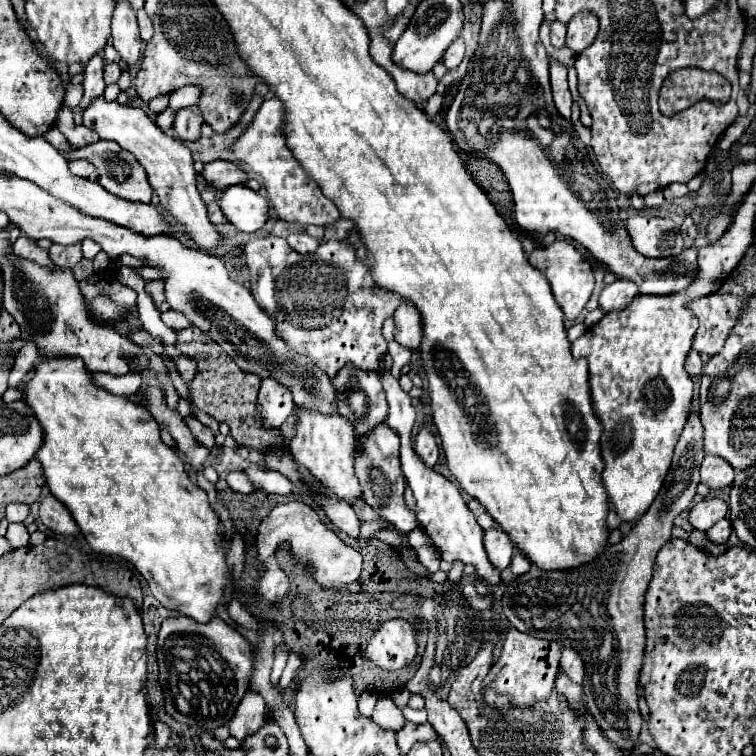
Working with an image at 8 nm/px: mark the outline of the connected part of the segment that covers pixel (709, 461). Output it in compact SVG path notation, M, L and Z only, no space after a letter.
M713 454L705 456L701 464L701 482L705 482L711 490L731 486L733 478L735 478L735 470L731 468L727 460L723 460L721 456L713 456Z

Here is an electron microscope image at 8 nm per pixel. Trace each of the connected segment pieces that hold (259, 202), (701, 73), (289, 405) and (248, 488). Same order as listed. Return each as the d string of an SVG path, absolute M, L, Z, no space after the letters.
M233 186L219 196L225 218L241 232L257 232L269 220L269 202L247 186Z
M683 68L683 70L671 72L663 82L663 88L659 94L659 108L663 116L675 116L677 112L693 106L699 100L725 104L727 80L717 72Z
M267 378L261 382L261 390L257 396L257 412L265 430L279 428L285 422L285 416L293 412L293 406L295 404L289 396L289 390L281 388L277 380Z
M229 472L227 484L229 484L235 492L245 492L245 494L251 494L251 492L257 490L257 486L245 476L245 472Z

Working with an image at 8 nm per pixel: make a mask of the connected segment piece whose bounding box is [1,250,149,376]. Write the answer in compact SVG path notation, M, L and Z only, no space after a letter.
M9 250L9 256L11 258L1 260L3 282L5 282L3 306L19 324L21 340L35 342L39 356L45 356L45 358L81 358L85 368L89 368L89 372L109 372L115 376L125 376L129 372L141 374L141 372L149 370L149 358L147 358L145 348L137 346L133 340L129 340L127 336L121 336L113 328L101 328L101 324L93 324L93 320L89 320L89 314L85 312L83 294L79 292L79 282L71 276L71 268L39 266L27 258L15 258L11 250Z

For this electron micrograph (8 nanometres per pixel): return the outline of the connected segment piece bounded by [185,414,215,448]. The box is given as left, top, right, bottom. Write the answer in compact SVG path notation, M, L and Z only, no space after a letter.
M193 414L185 416L185 424L187 424L187 426L189 426L189 430L193 432L193 436L195 436L197 444L203 444L203 446L207 446L207 448L213 448L213 446L215 446L213 430L211 430L211 428L207 428L205 424L201 424Z

